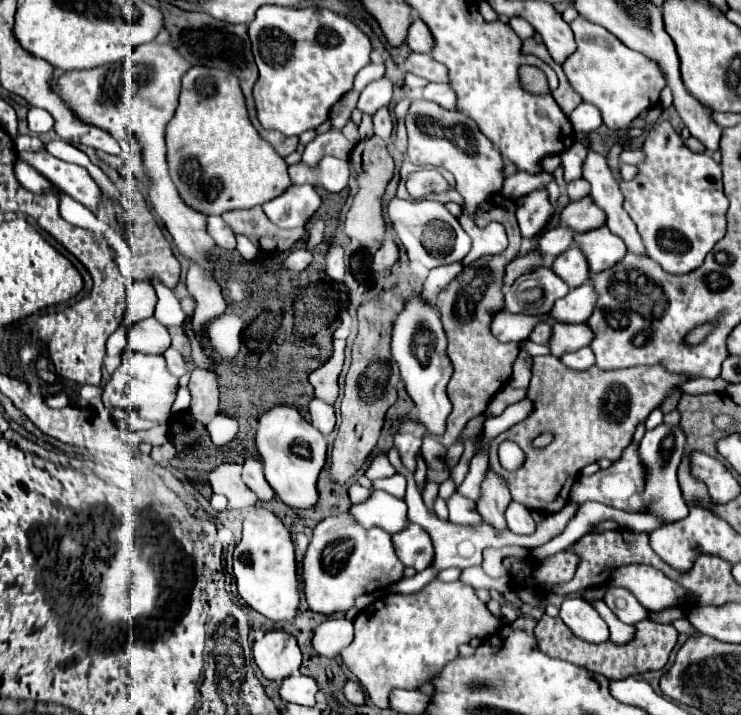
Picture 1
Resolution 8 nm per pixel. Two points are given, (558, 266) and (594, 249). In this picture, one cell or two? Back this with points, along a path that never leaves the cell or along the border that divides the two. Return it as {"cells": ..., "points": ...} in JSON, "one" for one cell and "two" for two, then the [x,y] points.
{"cells":"two","points":[[574,244],[577,244],[584,251],[584,256],[587,258],[588,261],[588,268],[591,270],[591,273],[593,275]]}

